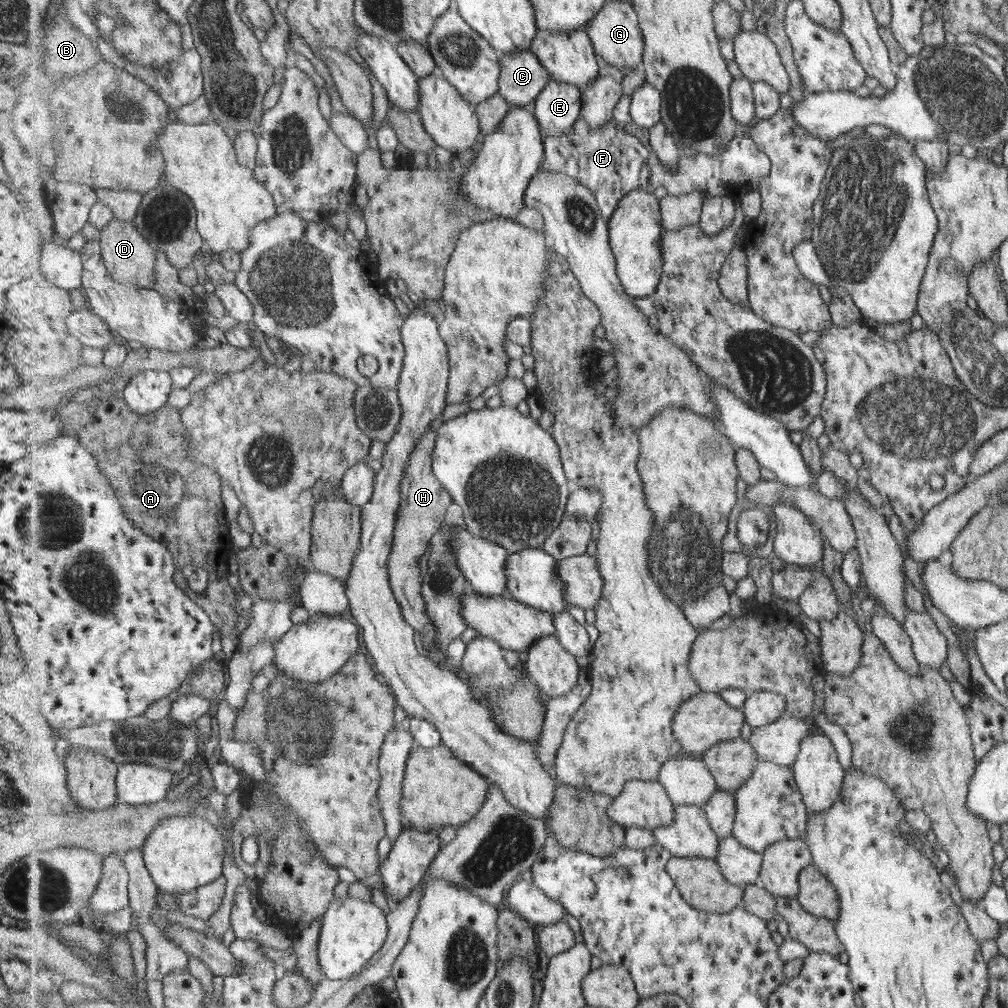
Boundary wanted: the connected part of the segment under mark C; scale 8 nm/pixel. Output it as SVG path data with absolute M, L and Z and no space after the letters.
M530 49L499 53L502 69L500 93L513 106L534 111L535 101L548 85L550 73Z

